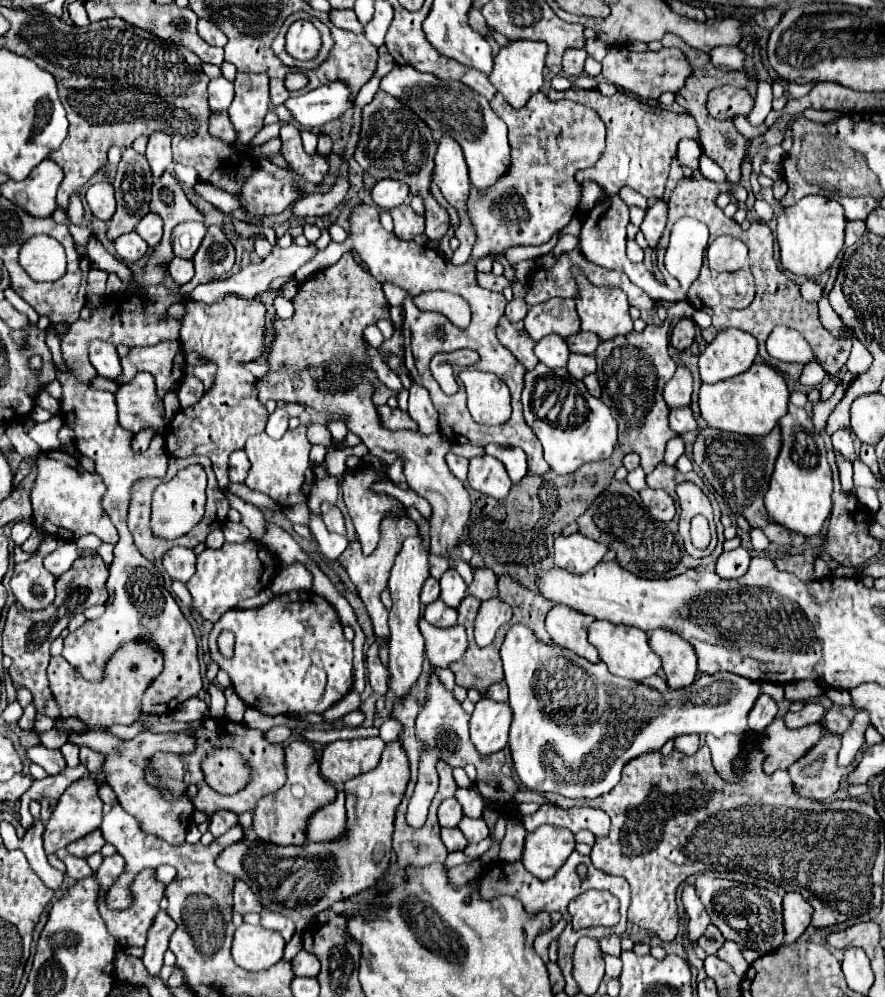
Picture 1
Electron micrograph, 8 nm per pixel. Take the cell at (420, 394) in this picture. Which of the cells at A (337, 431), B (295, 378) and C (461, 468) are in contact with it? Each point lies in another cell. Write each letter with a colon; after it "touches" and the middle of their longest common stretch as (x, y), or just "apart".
A: apart
B: touches (427, 434)
C: apart

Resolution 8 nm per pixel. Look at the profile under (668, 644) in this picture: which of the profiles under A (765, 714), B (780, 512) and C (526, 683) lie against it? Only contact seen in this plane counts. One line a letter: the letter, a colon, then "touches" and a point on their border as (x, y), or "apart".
A: apart
B: apart
C: touches (686, 685)

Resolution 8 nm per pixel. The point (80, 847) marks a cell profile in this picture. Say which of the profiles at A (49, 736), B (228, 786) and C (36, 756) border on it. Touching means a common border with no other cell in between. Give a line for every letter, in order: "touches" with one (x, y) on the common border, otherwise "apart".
A: apart
B: apart
C: apart

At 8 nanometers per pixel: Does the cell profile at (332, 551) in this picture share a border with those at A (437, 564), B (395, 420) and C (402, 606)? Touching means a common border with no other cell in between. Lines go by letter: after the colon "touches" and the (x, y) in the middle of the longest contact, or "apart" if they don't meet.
A: apart
B: apart
C: apart

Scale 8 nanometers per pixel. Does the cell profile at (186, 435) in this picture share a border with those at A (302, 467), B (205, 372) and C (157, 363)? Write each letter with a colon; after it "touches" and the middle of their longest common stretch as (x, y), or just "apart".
A: touches (252, 436)
B: touches (215, 376)
C: touches (180, 345)

